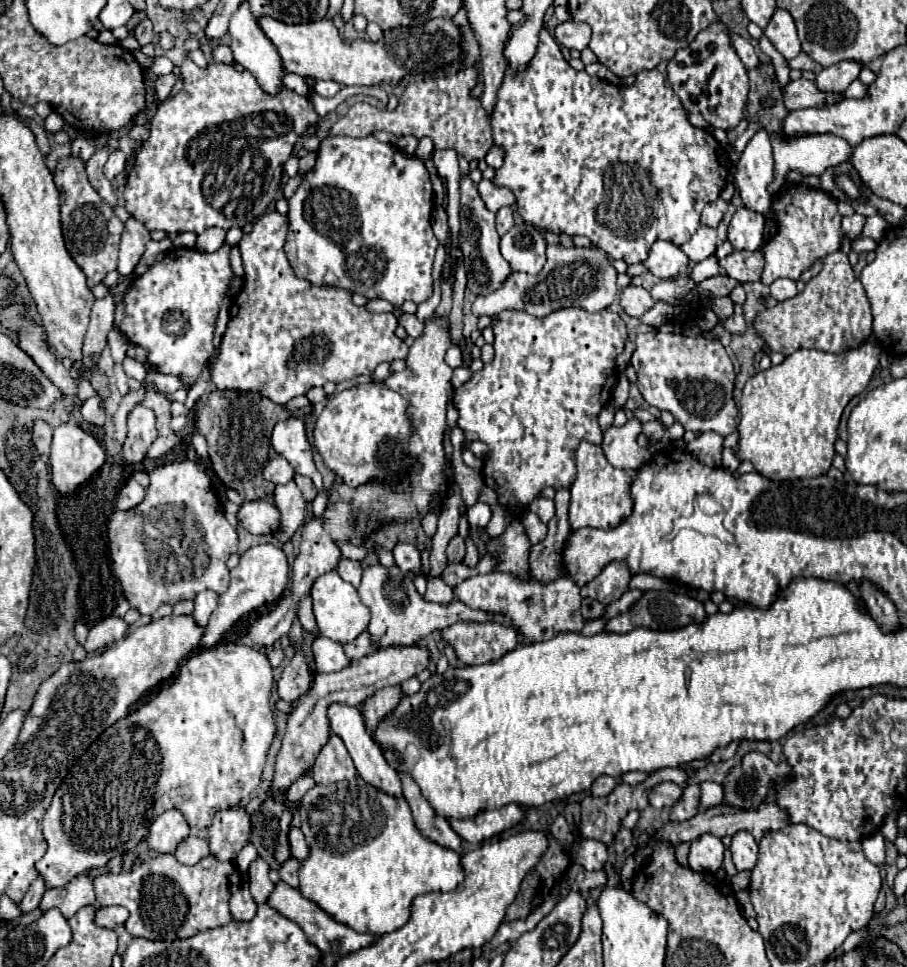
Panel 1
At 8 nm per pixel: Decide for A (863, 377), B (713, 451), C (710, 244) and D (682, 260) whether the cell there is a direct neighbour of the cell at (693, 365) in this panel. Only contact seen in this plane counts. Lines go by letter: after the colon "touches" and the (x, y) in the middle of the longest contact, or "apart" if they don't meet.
A: touches (737, 413)
B: touches (713, 430)
C: apart
D: apart

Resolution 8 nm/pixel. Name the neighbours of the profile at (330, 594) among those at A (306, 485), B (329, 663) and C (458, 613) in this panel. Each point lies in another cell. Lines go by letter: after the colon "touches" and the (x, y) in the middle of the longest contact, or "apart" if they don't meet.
A: apart
B: touches (330, 638)
C: touches (366, 606)

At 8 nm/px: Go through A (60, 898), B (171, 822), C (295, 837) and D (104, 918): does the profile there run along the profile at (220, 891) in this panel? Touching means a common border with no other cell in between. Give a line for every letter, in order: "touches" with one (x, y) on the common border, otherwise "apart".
A: touches (93, 889)
B: touches (163, 853)
C: apart
D: touches (120, 906)

